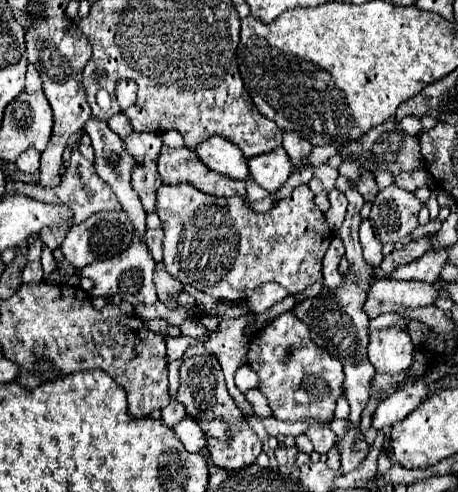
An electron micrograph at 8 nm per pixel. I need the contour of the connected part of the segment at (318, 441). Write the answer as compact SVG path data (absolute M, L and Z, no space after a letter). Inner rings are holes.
M310 426L304 434L310 438L310 442L314 444L314 450L318 454L328 454L328 450L336 442L336 434L328 426Z

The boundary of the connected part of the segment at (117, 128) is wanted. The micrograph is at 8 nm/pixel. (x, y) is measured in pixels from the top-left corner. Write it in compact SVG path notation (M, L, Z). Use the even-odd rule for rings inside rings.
M116 114L116 116L112 116L110 120L108 120L108 126L120 136L120 138L124 139L128 134L133 132L132 127L128 120L126 120L126 116L124 114Z

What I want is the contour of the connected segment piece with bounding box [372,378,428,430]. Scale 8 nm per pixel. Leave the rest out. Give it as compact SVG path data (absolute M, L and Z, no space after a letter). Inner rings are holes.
M420 378L412 386L406 386L404 390L398 390L396 394L392 394L384 402L380 402L374 412L372 426L376 430L390 428L392 424L404 420L412 410L416 410L426 396L428 396L428 386L426 386L424 378Z

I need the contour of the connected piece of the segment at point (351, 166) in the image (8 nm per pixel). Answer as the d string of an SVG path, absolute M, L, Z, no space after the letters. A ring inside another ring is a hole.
M342 162L340 174L346 176L348 180L356 180L356 178L360 178L360 174L364 174L364 170L360 170L360 166L356 162Z

